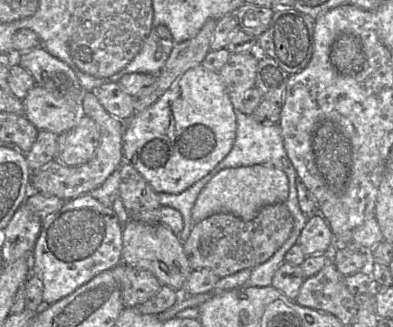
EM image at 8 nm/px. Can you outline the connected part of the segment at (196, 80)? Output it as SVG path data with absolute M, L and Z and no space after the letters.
M200 64L186 71L156 102L143 112L135 113L126 122L126 128L123 134L124 162L129 162L156 193L179 194L206 176L221 160L225 158L233 147L236 138L236 127L235 110L219 73L207 69L203 64Z

